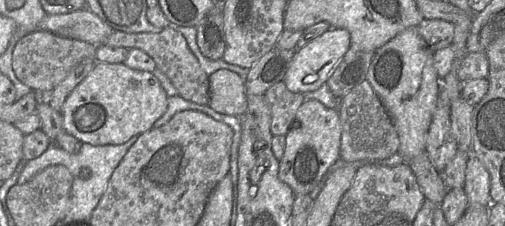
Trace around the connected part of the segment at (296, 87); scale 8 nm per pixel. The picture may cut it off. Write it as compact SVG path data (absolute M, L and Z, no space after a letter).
M330 28L321 36L313 39L302 49L296 50L283 79L287 89L293 93L301 94L318 90L327 82L336 65L349 50L350 45L350 34L346 29Z

